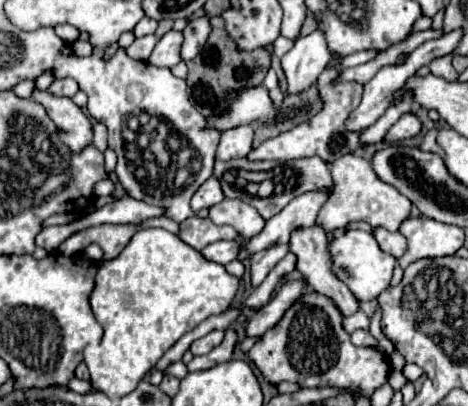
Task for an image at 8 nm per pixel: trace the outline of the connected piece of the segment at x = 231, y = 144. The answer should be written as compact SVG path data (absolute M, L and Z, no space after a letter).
M242 126L242 130L230 130L230 134L222 134L216 150L216 160L228 162L244 158L252 150L252 136L254 130L246 130L246 126Z

